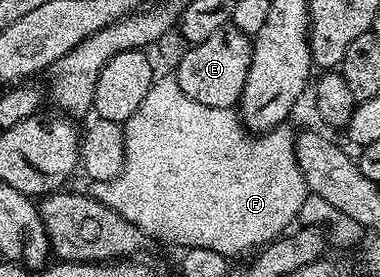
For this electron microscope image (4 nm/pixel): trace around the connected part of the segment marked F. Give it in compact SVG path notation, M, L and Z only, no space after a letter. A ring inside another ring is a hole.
M177 78L155 79L153 85L148 89L148 94L144 96L144 102L136 108L136 113L132 113L132 117L128 117L128 121L123 126L124 161L119 175L112 180L95 182L92 194L104 205L116 209L116 213L120 213L120 217L124 217L124 221L132 221L132 225L136 225L136 229L143 231L151 240L160 239L164 243L175 243L178 249L187 247L216 249L216 253L227 257L242 255L245 251L250 250L253 252L255 249L265 247L273 239L277 239L297 220L301 206L308 194L304 173L300 173L300 165L296 161L296 149L294 148L296 135L293 130L290 132L288 128L289 126L283 125L274 127L270 131L252 132L243 123L241 114L234 107L200 105L200 101L192 101L192 97L188 97L188 93L184 93L184 89L180 89Z

